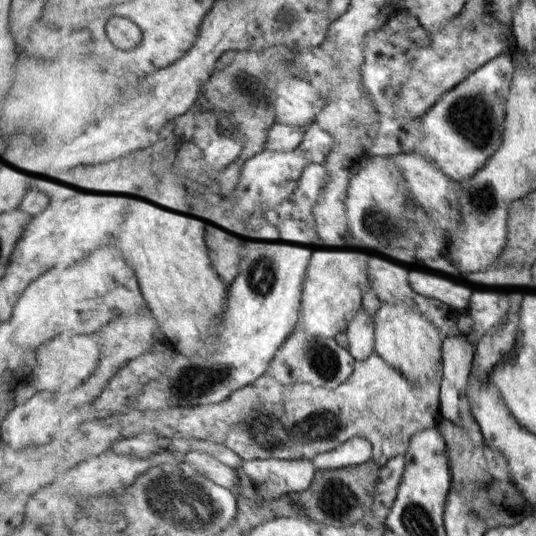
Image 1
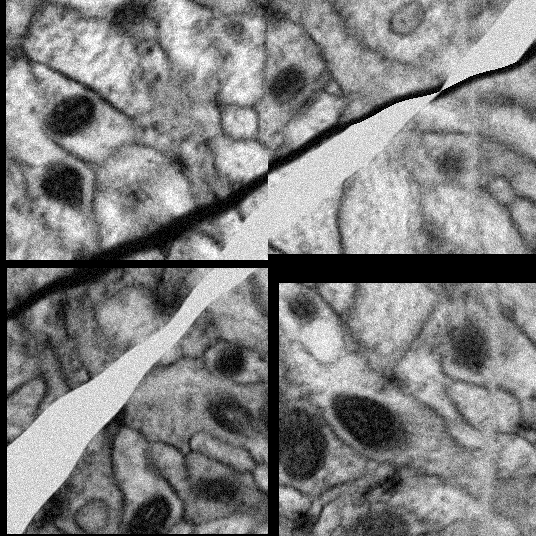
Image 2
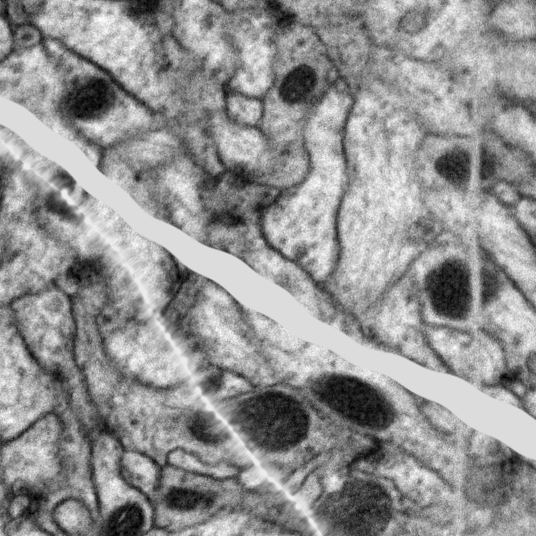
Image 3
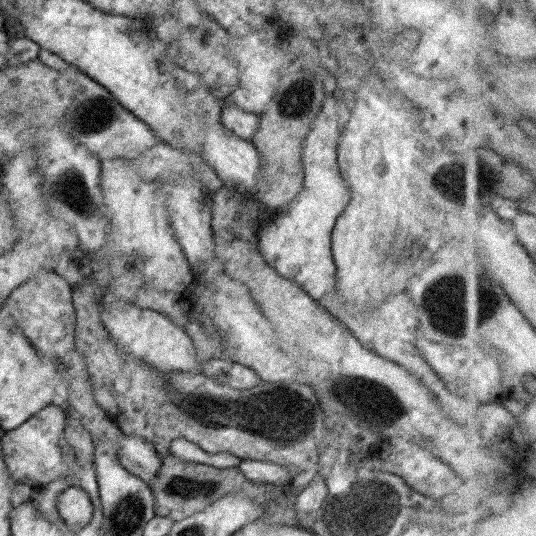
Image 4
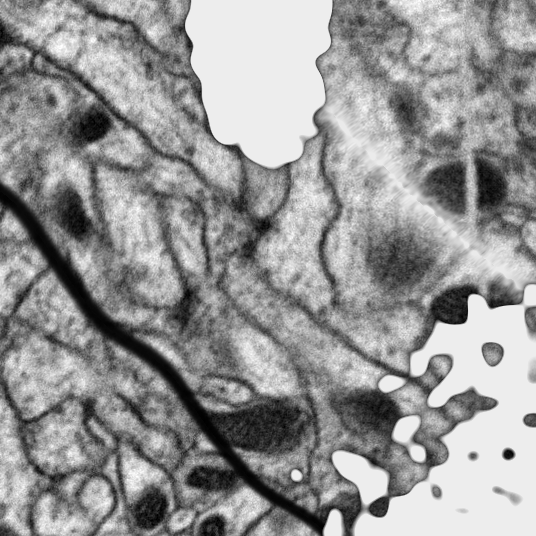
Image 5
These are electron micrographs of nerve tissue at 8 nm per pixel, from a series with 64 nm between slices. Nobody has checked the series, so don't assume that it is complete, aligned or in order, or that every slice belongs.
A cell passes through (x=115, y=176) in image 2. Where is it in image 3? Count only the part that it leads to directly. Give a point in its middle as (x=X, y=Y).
(x=157, y=147)

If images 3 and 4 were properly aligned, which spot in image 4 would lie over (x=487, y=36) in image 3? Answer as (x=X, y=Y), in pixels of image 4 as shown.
(x=481, y=56)

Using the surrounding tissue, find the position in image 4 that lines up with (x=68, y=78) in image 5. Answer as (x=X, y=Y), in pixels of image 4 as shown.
(x=74, y=71)

